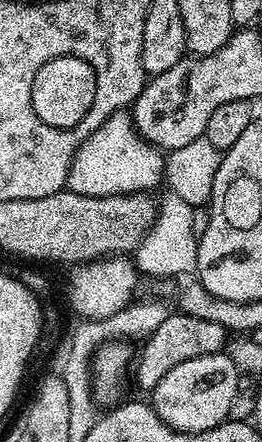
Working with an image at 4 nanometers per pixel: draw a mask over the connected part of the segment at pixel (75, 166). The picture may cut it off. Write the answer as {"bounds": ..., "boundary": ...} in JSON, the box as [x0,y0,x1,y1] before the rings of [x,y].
{"bounds":[68,110,166,197],"boundary":[[[124,110],[114,111],[100,125],[86,134],[85,140],[77,146],[69,166],[68,190],[87,197],[111,197],[112,195],[129,195],[133,191],[152,192],[153,187],[162,186],[165,174],[166,156],[153,144],[137,134],[132,118]]]}

